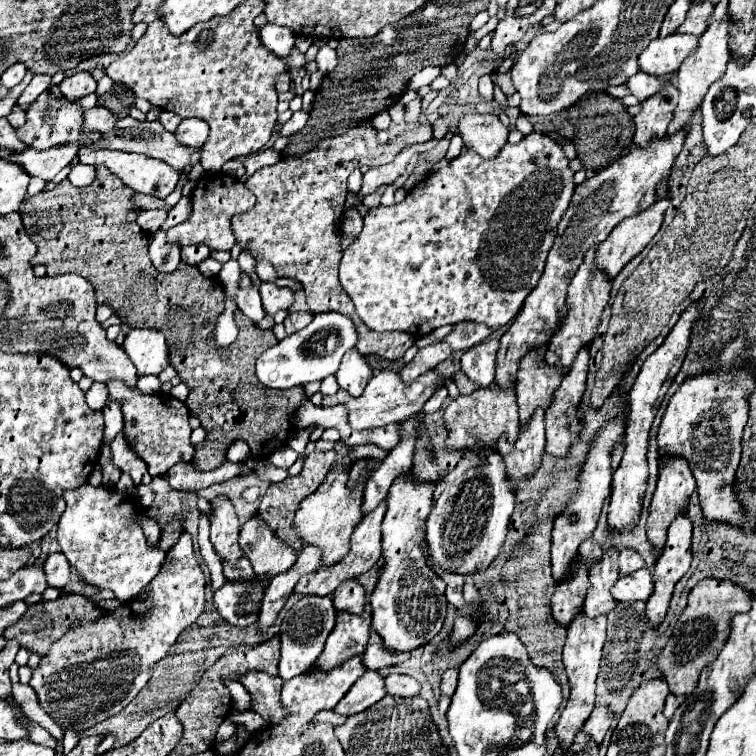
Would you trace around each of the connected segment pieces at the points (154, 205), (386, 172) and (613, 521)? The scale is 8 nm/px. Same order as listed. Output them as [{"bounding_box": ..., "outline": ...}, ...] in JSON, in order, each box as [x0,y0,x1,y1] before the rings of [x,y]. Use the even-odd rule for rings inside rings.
[{"bounding_box":[132,193,170,211],"outline":[[[135,193],[132,200],[142,209],[164,209],[164,211],[170,211],[170,207],[166,207],[166,205],[160,203],[158,199],[154,199],[154,197],[144,195],[143,193]]]},{"bounding_box":[360,138,437,197],"outline":[[[433,138],[427,142],[406,147],[400,151],[400,155],[398,155],[392,163],[368,169],[368,171],[364,173],[364,185],[362,185],[360,193],[366,197],[366,195],[374,193],[378,187],[394,183],[394,181],[404,173],[404,169],[406,169],[406,165],[408,165],[408,159],[410,159],[410,157],[414,154],[420,154],[431,150],[437,141],[437,139]]]},{"bounding_box":[608,305,700,531],"outline":[[[690,305],[676,327],[670,331],[666,341],[644,361],[642,371],[638,373],[638,379],[628,395],[628,425],[626,425],[626,449],[620,467],[616,469],[612,477],[612,495],[610,495],[610,507],[608,507],[608,529],[610,531],[632,531],[640,521],[642,511],[642,499],[646,493],[646,479],[648,479],[648,463],[646,463],[646,449],[648,449],[648,433],[654,421],[654,415],[666,397],[668,387],[672,385],[676,373],[680,371],[680,365],[686,357],[688,349],[688,335],[692,329],[692,323],[696,321],[696,315],[700,313],[700,305]]]}]

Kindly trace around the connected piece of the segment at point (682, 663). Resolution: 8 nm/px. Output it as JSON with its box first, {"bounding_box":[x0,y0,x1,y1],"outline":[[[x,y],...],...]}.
{"bounding_box":[658,579,750,695],"outline":[[[702,579],[696,583],[688,595],[688,607],[680,615],[672,637],[658,657],[658,669],[662,671],[674,695],[690,695],[696,689],[702,669],[718,657],[720,649],[728,641],[732,617],[736,613],[746,613],[748,609],[750,593],[744,587],[728,579]]]}

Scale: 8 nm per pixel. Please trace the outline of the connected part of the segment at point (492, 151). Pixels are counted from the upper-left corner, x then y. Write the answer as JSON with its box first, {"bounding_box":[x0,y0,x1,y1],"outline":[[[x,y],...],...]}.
{"bounding_box":[460,115,510,159],"outline":[[[464,115],[460,121],[460,137],[484,159],[496,157],[500,149],[508,143],[510,129],[498,119],[498,115]]]}

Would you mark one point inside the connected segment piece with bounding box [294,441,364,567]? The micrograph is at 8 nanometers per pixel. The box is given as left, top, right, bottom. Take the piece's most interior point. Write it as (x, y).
(326, 519)

